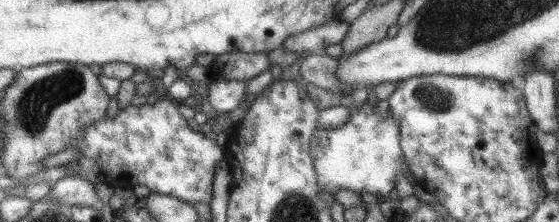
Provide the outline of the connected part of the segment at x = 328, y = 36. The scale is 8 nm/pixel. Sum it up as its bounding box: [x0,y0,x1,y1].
[282,19,351,54]

